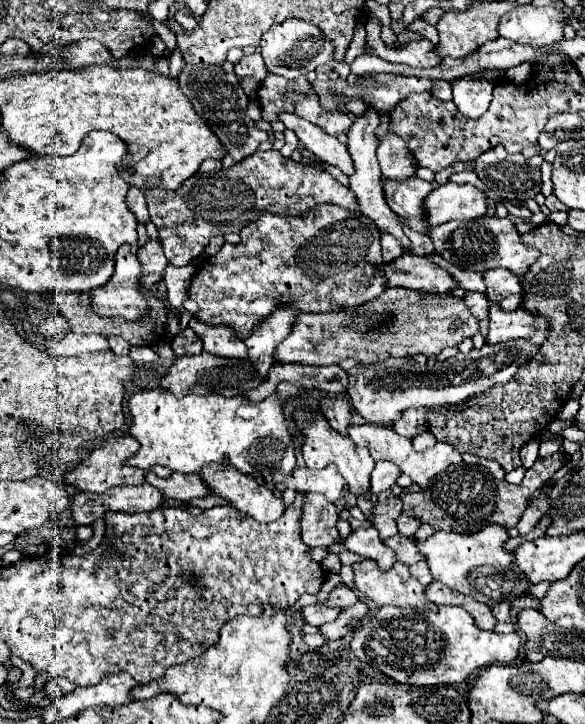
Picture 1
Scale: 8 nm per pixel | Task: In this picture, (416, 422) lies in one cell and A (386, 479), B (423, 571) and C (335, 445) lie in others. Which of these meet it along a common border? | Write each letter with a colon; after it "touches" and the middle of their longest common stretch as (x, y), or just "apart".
A: apart
B: apart
C: apart

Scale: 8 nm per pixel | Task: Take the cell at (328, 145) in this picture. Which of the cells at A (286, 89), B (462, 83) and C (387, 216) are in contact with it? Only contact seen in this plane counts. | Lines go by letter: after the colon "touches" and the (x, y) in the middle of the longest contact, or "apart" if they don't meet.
A: touches (289, 112)
B: apart
C: touches (352, 160)

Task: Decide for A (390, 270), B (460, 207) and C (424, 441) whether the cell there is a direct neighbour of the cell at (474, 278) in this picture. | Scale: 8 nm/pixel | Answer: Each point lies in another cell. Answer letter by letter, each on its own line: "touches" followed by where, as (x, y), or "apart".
A: touches (446, 270)
B: apart
C: apart

